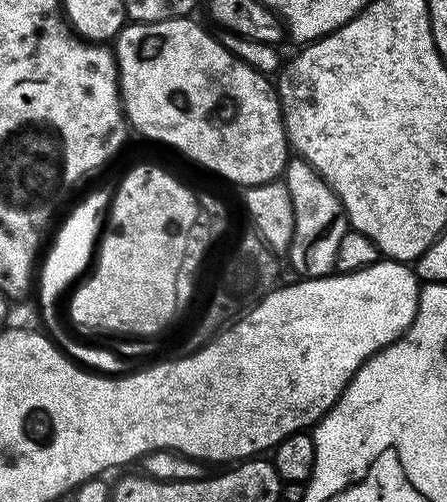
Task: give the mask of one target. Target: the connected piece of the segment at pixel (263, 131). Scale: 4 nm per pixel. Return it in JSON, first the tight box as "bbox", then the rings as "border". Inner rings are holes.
{"bbox":[117,16,291,181],"border":[[[183,16],[166,21],[126,23],[117,34],[117,76],[124,82],[125,100],[133,121],[145,133],[181,145],[194,157],[237,181],[263,181],[272,177],[290,160],[291,150],[285,138],[281,103],[271,88],[270,78],[239,60],[218,38],[216,41],[203,26],[189,20],[193,19]]]}

